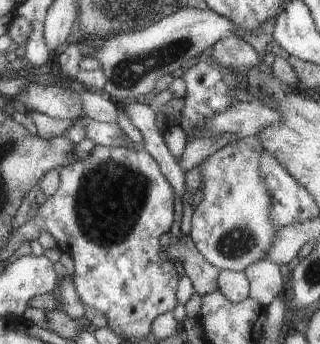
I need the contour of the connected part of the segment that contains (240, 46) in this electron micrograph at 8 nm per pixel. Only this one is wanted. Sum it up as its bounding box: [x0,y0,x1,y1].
[209,34,260,69]

